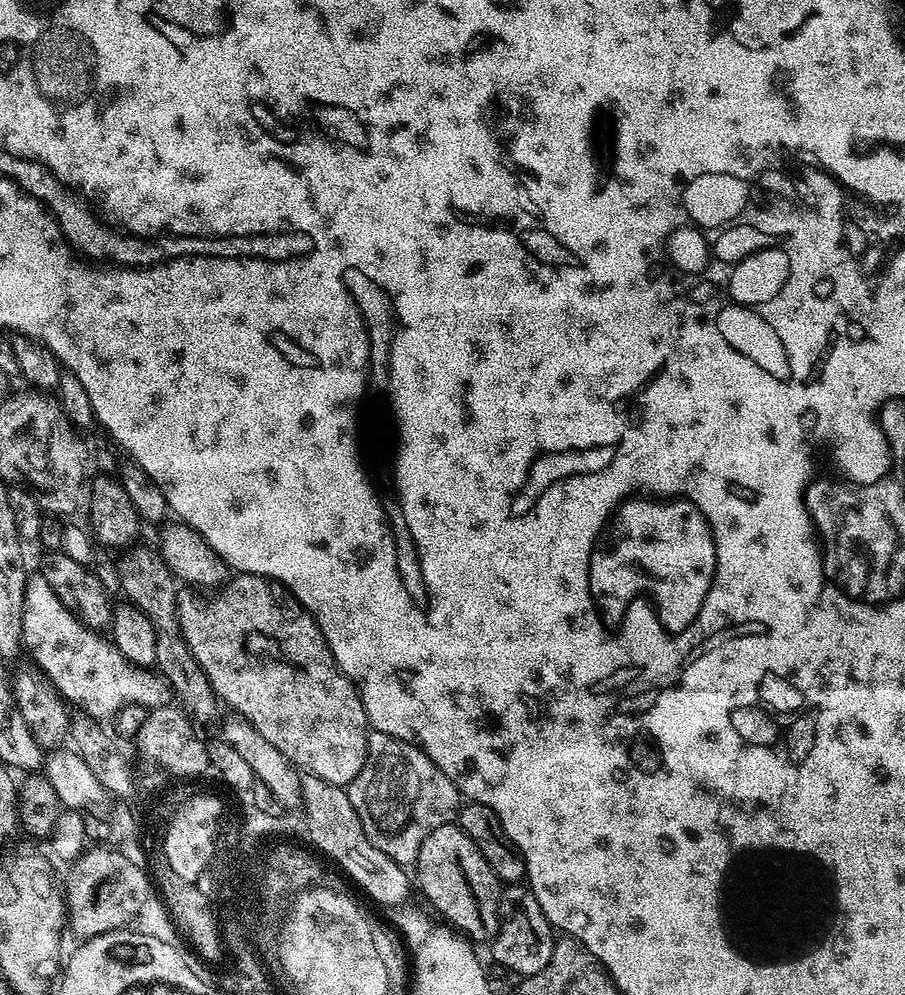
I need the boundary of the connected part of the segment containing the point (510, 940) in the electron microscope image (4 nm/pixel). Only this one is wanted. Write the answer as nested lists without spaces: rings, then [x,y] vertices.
[[[523,883],[507,885],[500,893],[500,928],[490,941],[493,958],[502,967],[517,972],[520,978],[527,978],[546,970],[555,945],[553,926],[546,918],[546,914],[542,914],[542,906],[538,906],[538,898],[534,898],[532,889]]]

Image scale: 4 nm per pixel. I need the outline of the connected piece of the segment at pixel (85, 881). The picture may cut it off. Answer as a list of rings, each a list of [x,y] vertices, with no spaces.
[[[89,847],[70,864],[72,873],[68,876],[68,892],[66,888],[66,914],[70,919],[70,932],[80,936],[81,941],[125,927],[145,896],[144,877],[148,872],[139,868],[140,864],[123,851],[101,847]]]

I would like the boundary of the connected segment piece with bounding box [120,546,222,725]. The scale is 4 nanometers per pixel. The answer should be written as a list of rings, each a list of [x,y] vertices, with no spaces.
[[[133,547],[127,553],[129,556],[120,564],[120,584],[128,595],[125,596],[127,603],[133,604],[138,610],[142,610],[142,614],[146,614],[146,618],[150,618],[150,626],[154,626],[154,638],[158,638],[158,658],[154,668],[168,681],[179,707],[183,708],[197,725],[208,724],[219,714],[222,704],[212,689],[210,678],[206,678],[198,658],[194,658],[180,629],[176,613],[178,581],[166,566],[159,551],[152,549],[151,552],[148,548],[140,547]]]

